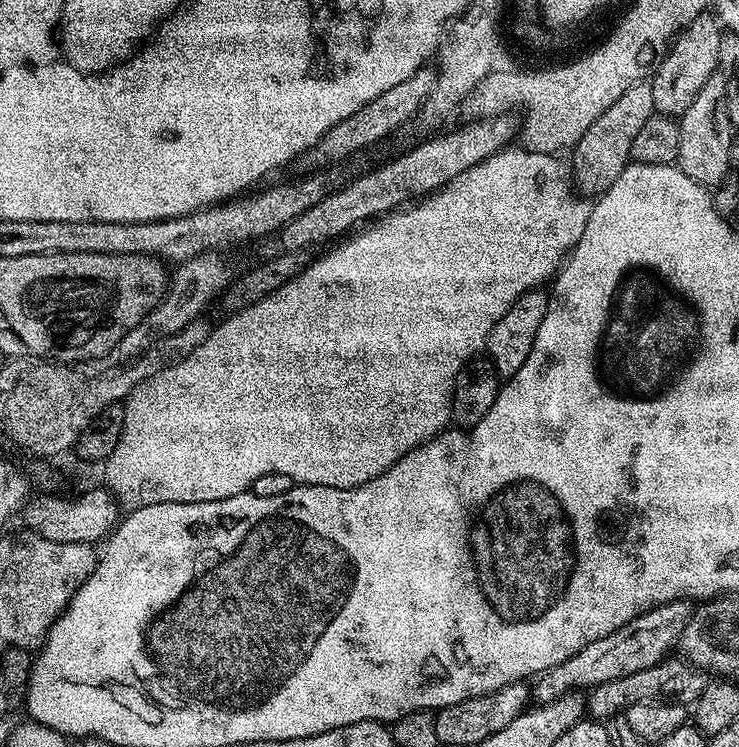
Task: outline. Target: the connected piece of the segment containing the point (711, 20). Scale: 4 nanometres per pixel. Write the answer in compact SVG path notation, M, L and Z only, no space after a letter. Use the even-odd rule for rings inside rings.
M705 14L690 22L672 41L662 59L655 65L656 77L651 77L650 80L654 90L654 106L659 115L673 118L683 116L690 102L698 98L698 90L702 90L702 86L706 86L706 82L717 75L721 67L721 39L722 25L719 19L715 15Z

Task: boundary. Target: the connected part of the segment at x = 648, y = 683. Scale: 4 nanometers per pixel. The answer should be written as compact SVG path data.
M665 658L646 670L638 670L629 676L597 684L595 688L591 689L586 700L587 715L597 722L607 722L612 717L621 715L631 704L664 702L669 698L675 703L685 706L695 705L702 690L706 690L706 686L710 683L709 677L701 669L689 664L683 658L672 659Z

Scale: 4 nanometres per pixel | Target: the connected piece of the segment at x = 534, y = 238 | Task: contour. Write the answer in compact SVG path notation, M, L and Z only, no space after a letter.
M523 146L502 148L419 202L409 203L373 219L367 226L333 243L336 245L329 252L322 253L309 264L307 261L296 276L281 286L284 296L276 296L276 304L268 304L268 295L262 296L257 304L229 315L229 320L222 321L220 325L217 323L198 350L143 380L128 397L124 404L124 425L118 446L114 446L114 454L106 461L106 484L112 495L128 510L166 502L214 502L249 491L254 478L261 474L290 474L293 485L356 488L383 474L419 444L440 435L453 419L452 395L456 392L456 380L460 377L461 368L479 353L476 352L479 348L481 351L487 345L488 335L495 323L520 296L547 285L555 277L578 238L582 238L582 230L586 230L592 204L574 191L569 165L565 161L563 164L560 159L559 155L551 152L531 152Z

